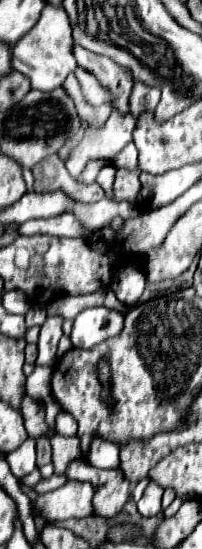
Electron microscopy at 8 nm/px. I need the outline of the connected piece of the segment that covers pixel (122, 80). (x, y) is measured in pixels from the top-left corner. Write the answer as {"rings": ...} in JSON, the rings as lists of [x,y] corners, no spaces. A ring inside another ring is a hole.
{"rings":[[[73,43],[73,55],[81,67],[85,67],[89,73],[93,73],[103,85],[107,85],[113,91],[113,95],[117,97],[119,111],[127,113],[129,111],[127,99],[129,99],[129,93],[133,87],[131,69],[121,67],[113,59],[109,59],[105,55],[97,55],[97,53],[81,47],[79,43]]]}

